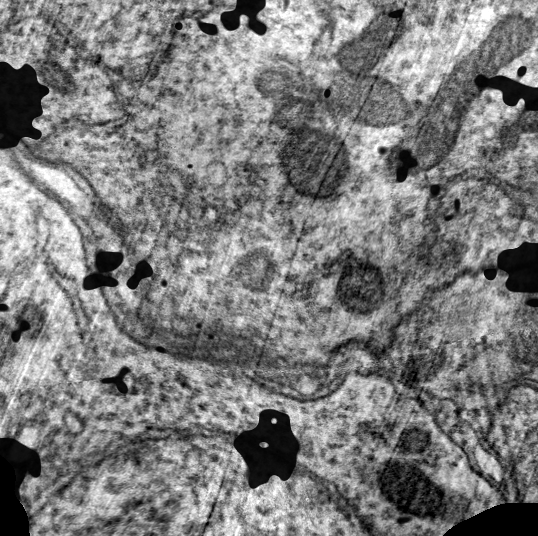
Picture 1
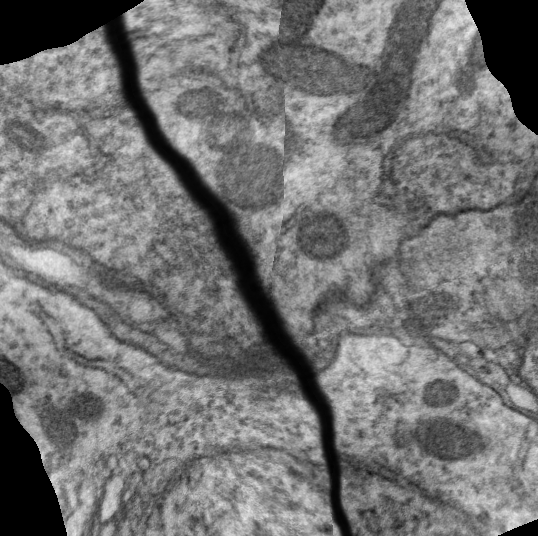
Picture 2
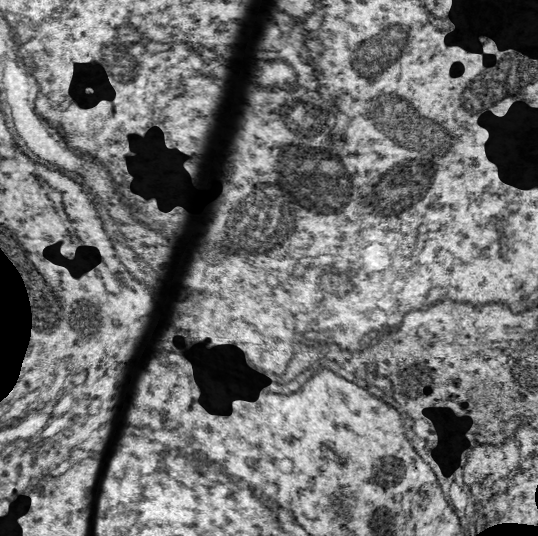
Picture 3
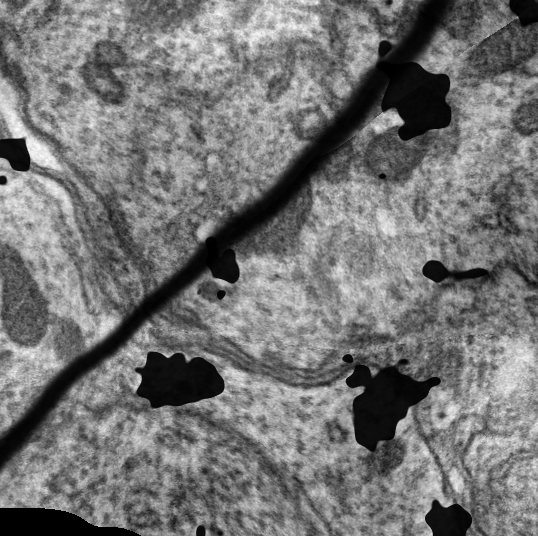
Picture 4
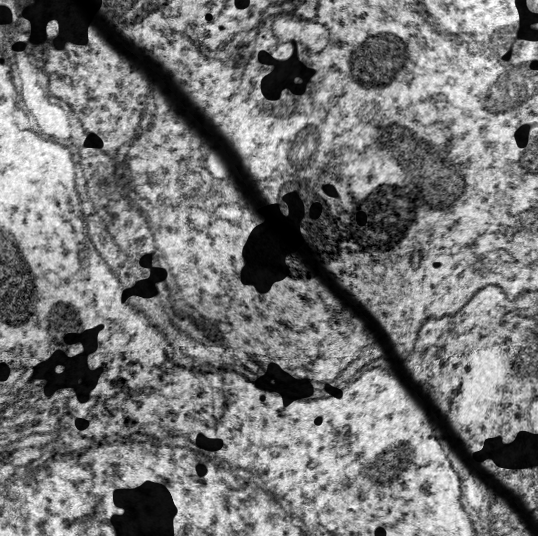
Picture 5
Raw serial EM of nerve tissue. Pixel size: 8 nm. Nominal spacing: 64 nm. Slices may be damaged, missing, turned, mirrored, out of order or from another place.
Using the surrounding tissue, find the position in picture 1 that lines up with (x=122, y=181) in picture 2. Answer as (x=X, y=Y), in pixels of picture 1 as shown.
(x=136, y=140)

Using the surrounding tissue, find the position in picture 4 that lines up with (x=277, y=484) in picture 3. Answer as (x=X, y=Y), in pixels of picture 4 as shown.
(x=282, y=447)

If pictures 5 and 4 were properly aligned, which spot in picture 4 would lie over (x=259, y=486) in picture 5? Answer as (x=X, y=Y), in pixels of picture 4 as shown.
(x=249, y=453)

